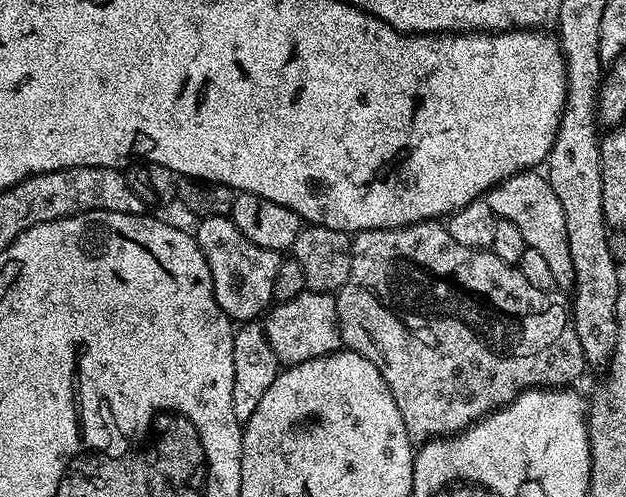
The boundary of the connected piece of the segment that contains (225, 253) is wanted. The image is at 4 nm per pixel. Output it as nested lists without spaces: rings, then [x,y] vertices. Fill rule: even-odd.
[[[232,216],[201,217],[198,222],[195,228],[197,245],[203,251],[211,271],[219,307],[223,307],[228,317],[237,323],[249,323],[260,318],[273,301],[275,271],[279,269],[282,254],[276,249],[264,249],[251,243],[251,239],[247,239],[247,235],[235,227]]]

